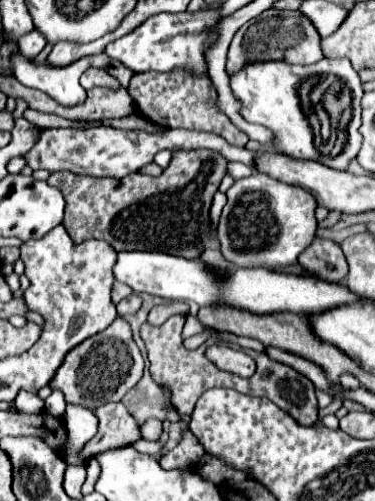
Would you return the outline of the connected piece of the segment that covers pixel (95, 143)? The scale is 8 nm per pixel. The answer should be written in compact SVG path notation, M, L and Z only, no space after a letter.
M95 127L95 129L41 129L37 143L23 155L27 165L37 171L45 169L49 173L71 171L93 177L127 177L129 173L137 173L143 165L151 163L153 157L163 151L177 149L213 149L221 153L227 161L241 161L245 165L255 165L257 153L245 147L233 147L225 139L215 133L205 131L189 131L189 129L163 129L161 133L147 131L121 131L113 127Z

